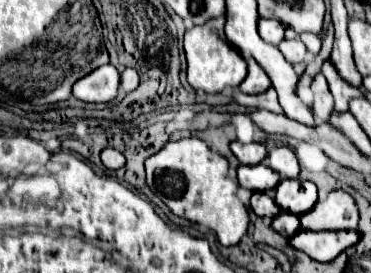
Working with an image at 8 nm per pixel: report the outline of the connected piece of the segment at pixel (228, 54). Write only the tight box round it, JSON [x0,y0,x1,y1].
[183,17,247,93]

